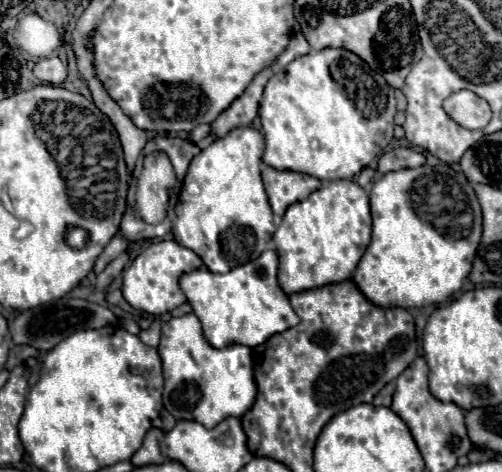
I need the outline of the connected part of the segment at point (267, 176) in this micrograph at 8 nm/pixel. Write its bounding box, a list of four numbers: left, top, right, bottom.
[262,165,322,223]

